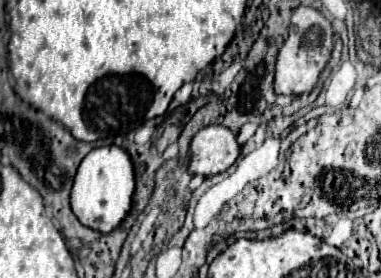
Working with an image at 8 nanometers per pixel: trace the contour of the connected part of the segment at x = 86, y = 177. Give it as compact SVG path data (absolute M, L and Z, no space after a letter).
M102 146L94 148L78 166L76 184L80 184L82 200L94 198L92 210L92 224L100 224L102 232L114 230L130 212L132 208L132 194L134 194L134 170L126 150L118 146Z

